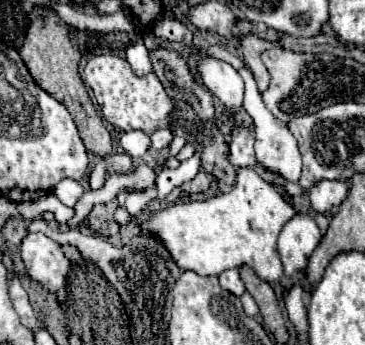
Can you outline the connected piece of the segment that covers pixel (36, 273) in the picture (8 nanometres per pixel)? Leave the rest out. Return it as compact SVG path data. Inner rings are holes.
M40 232L28 234L22 240L22 260L28 274L44 288L52 290L62 304L66 296L66 276L70 270L70 262L62 254L60 244Z

